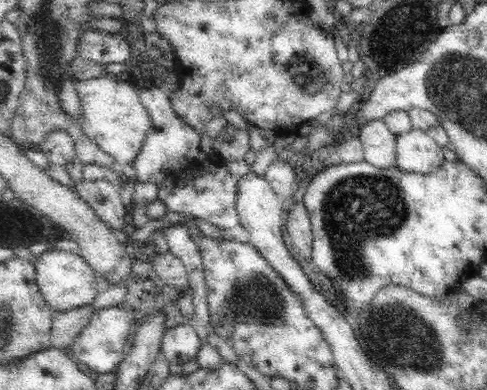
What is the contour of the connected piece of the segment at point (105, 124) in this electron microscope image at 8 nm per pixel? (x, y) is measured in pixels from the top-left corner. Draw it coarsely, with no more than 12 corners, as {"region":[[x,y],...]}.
{"region":[[75,79],[84,134],[132,164],[152,126],[137,87]]}

